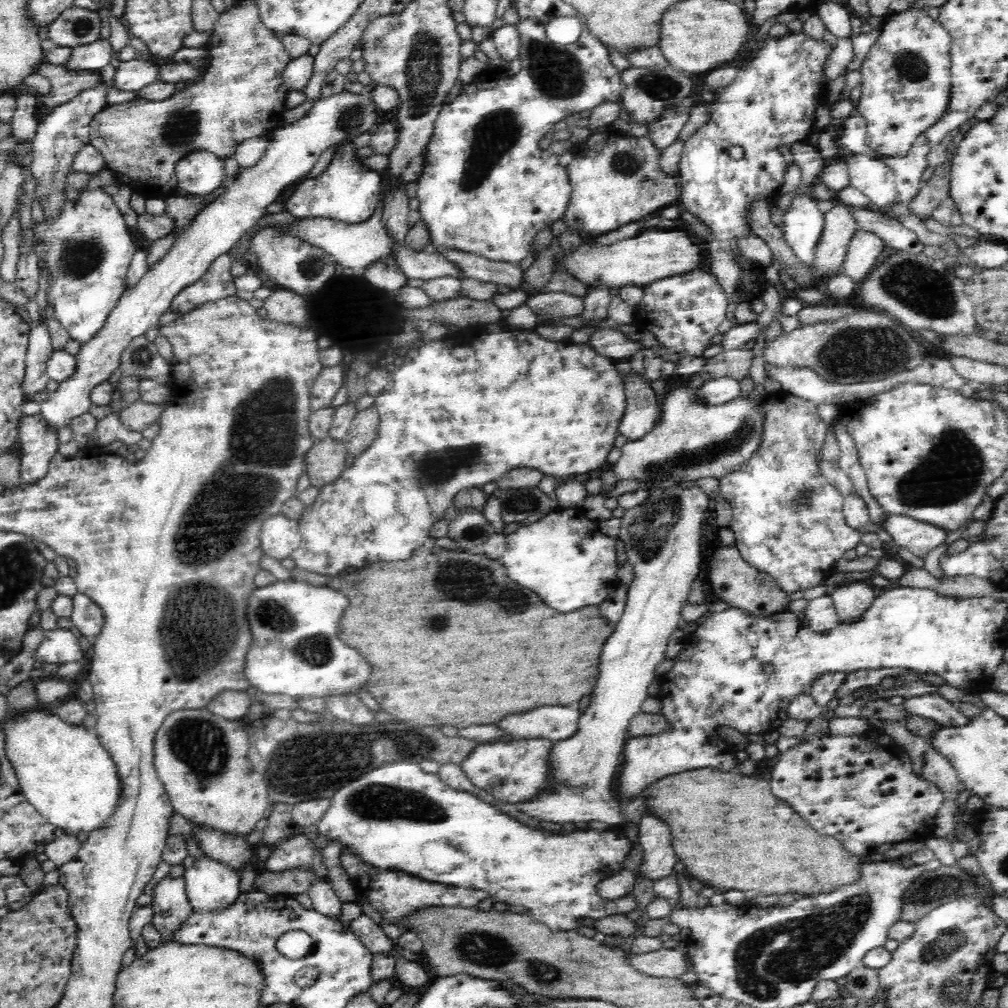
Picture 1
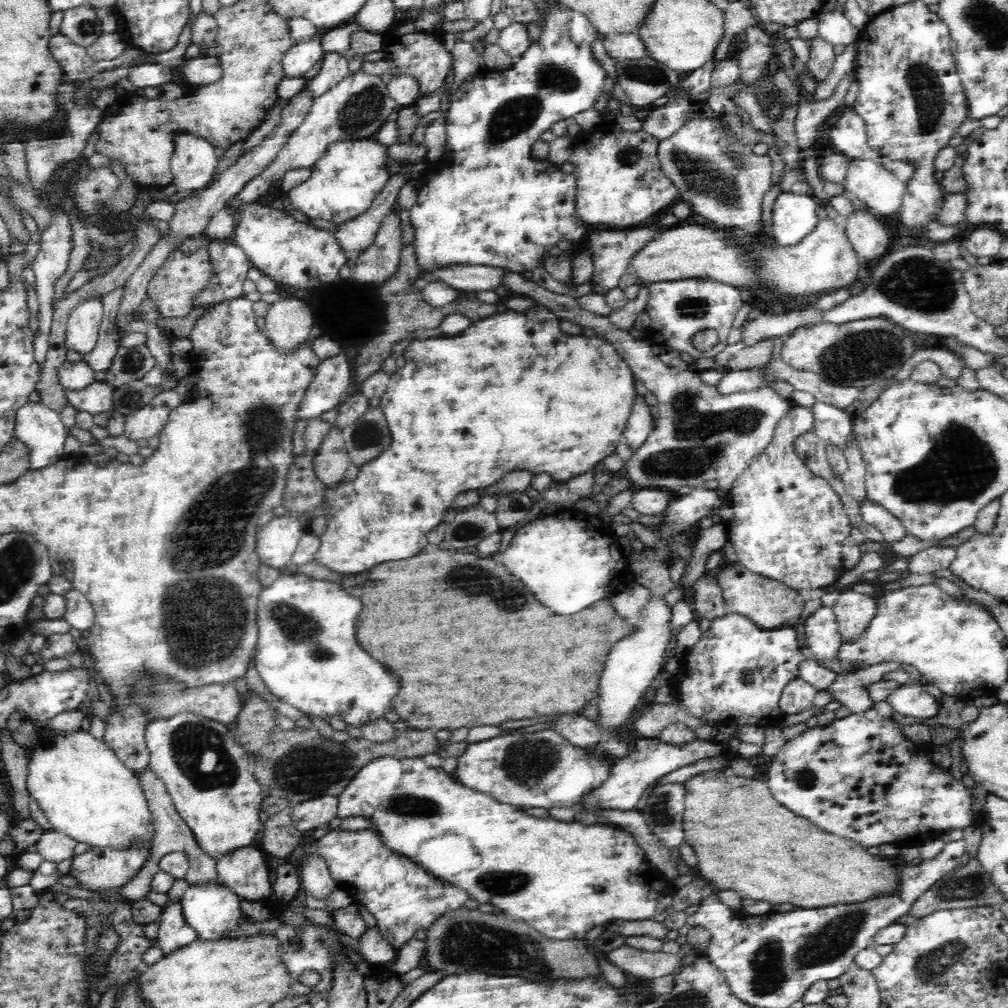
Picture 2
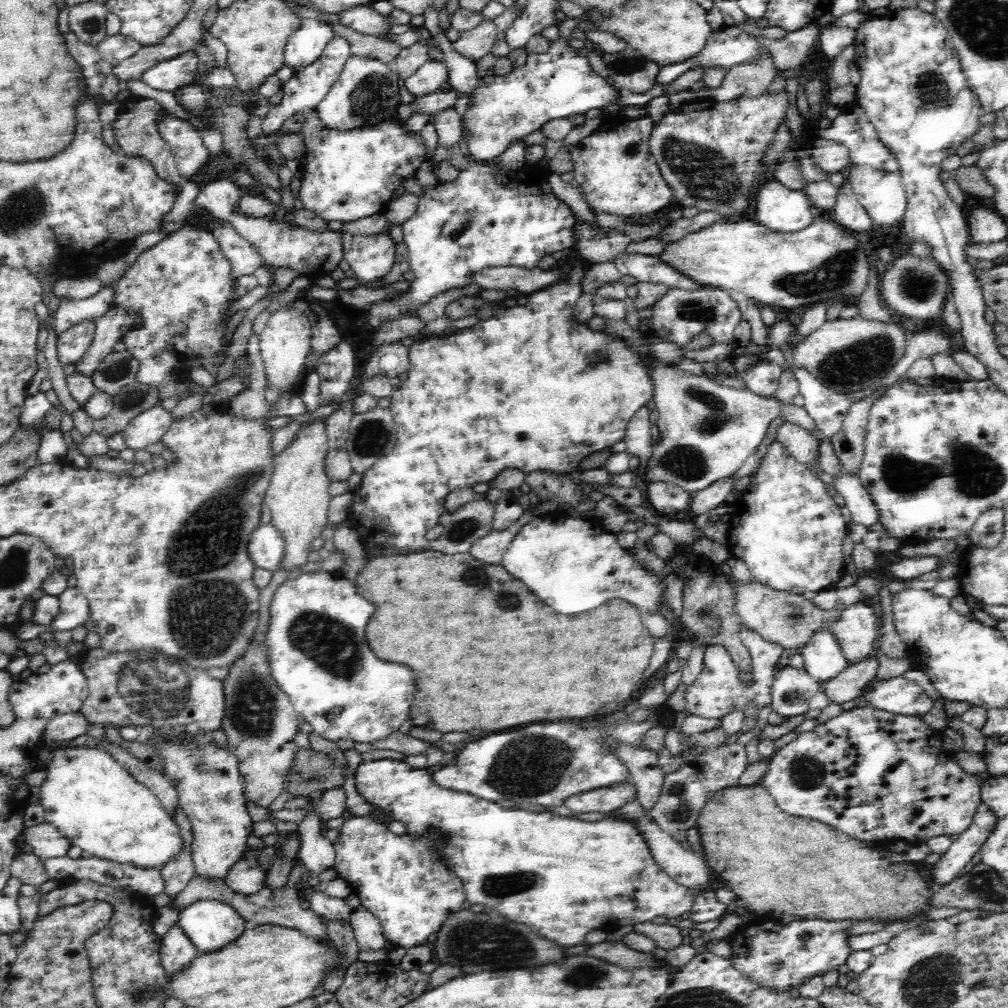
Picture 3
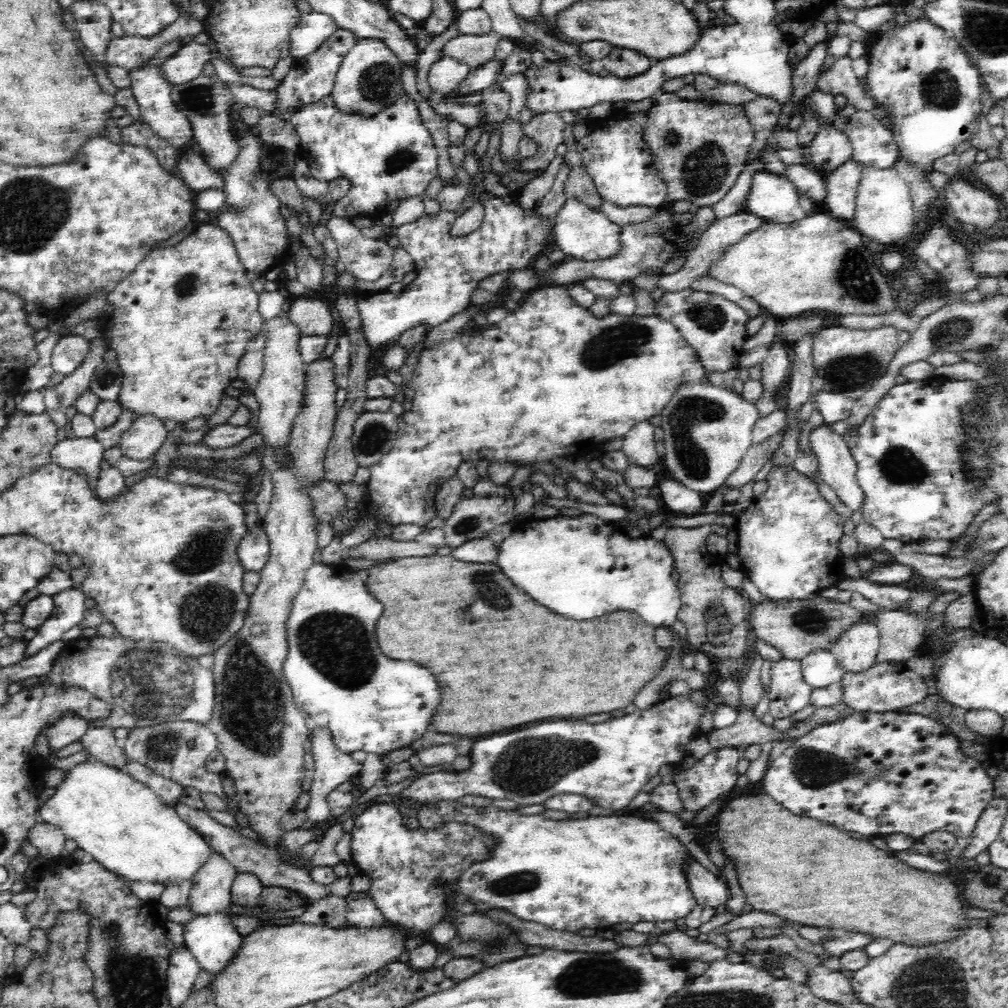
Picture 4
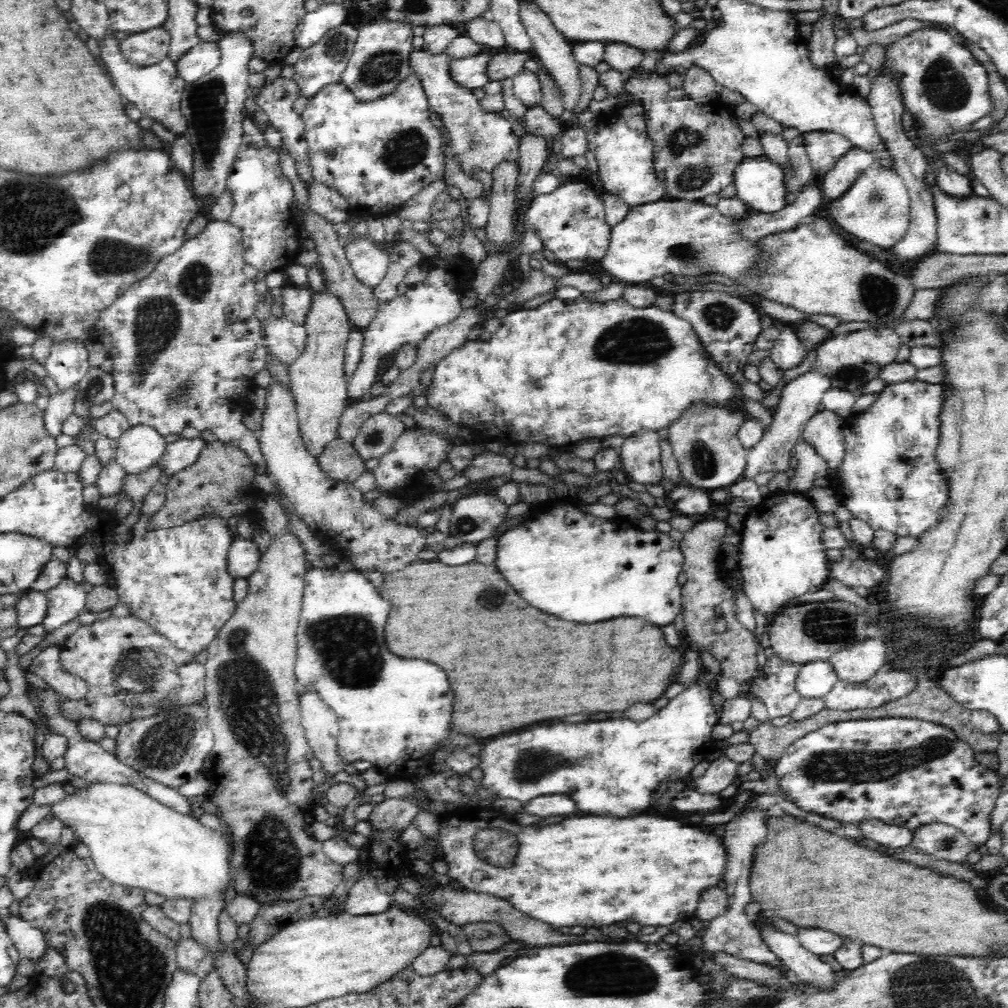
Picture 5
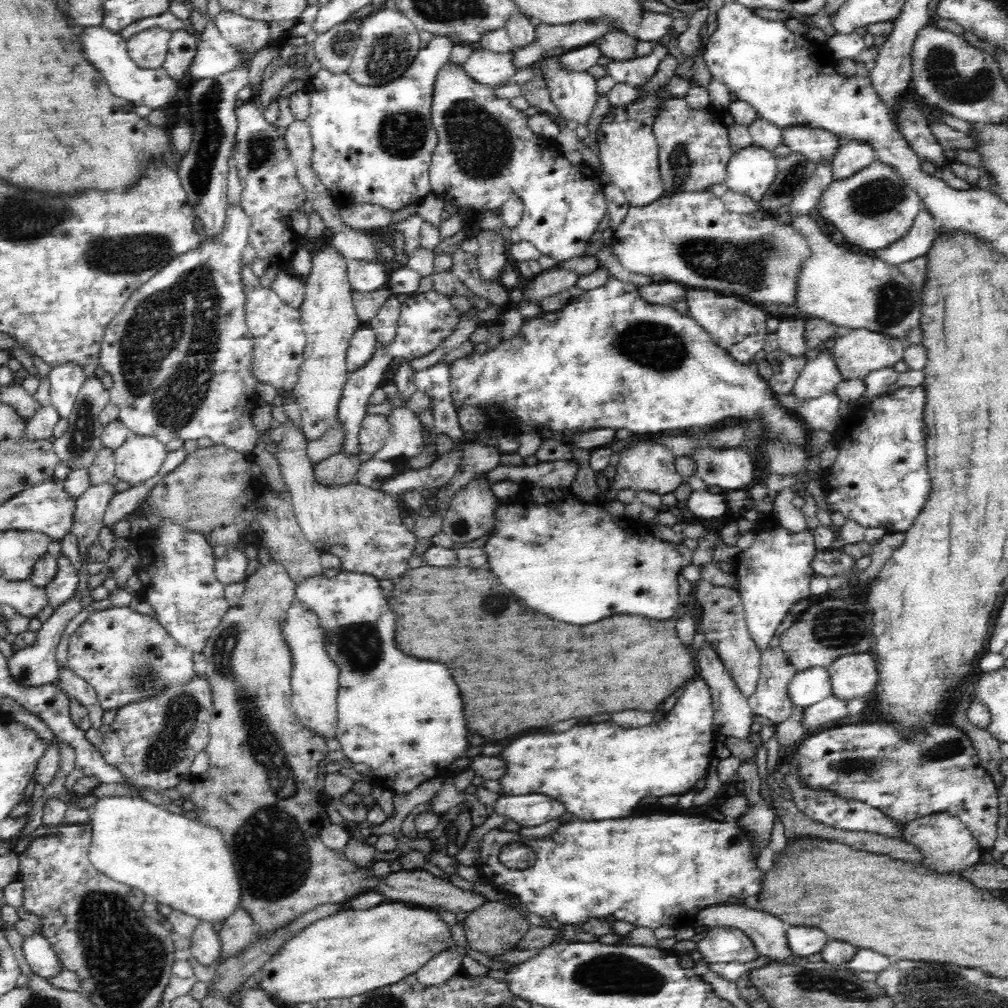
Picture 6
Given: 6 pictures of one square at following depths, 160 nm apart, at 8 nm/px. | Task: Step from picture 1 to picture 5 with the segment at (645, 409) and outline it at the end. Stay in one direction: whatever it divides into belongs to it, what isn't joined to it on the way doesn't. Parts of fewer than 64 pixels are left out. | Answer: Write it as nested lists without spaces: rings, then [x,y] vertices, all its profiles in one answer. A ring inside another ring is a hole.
[[[642,430],[625,438],[618,449],[622,468],[629,480],[640,484],[659,484],[662,480],[660,437],[656,431]]]

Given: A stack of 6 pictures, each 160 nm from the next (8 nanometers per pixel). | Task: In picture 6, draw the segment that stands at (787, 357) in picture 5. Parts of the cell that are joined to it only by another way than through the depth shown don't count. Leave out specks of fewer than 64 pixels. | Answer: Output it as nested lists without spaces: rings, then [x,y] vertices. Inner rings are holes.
[[[804,315],[795,316],[793,318],[784,318],[780,321],[779,328],[776,330],[778,349],[784,354],[794,358],[805,354],[806,339]]]

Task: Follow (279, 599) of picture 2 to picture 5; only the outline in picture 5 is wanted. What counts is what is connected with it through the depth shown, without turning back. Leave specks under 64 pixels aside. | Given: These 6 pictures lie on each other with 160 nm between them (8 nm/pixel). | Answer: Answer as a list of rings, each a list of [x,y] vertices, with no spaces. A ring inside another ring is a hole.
[[[326,567],[324,569],[312,568],[305,574],[305,588],[303,592],[303,600],[301,603],[301,614],[299,626],[297,629],[298,644],[298,662],[296,662],[296,676],[298,676],[298,686],[306,688],[317,694],[321,702],[325,706],[332,709],[336,714],[338,723],[337,734],[337,751],[341,760],[347,763],[356,762],[356,760],[364,760],[371,762],[373,767],[380,770],[389,777],[392,774],[398,774],[405,770],[410,773],[404,780],[415,780],[416,770],[422,770],[422,767],[430,766],[432,763],[431,753],[436,746],[440,746],[442,742],[450,740],[456,736],[451,730],[448,730],[448,716],[452,716],[452,688],[448,688],[448,678],[444,676],[444,670],[432,662],[426,660],[406,660],[406,658],[398,658],[396,654],[388,652],[388,646],[384,644],[384,624],[388,620],[388,602],[382,598],[379,590],[364,576],[361,571],[351,568],[348,571],[340,571],[337,567]]]

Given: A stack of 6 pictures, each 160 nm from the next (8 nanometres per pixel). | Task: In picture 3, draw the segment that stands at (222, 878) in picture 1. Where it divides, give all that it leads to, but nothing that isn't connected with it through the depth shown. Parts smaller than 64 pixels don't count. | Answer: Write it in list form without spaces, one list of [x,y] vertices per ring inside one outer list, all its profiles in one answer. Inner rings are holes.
[[[198,901],[179,911],[180,928],[197,946],[197,952],[212,952],[236,940],[247,922],[225,902]]]

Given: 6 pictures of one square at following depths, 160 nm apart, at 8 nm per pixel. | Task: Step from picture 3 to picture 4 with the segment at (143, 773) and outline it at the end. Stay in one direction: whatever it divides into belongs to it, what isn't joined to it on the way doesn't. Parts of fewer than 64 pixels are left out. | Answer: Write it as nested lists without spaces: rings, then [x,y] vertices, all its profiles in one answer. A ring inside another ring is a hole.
[[[88,728],[81,742],[92,758],[124,770],[128,758],[123,751],[122,743],[115,738],[112,729]]]

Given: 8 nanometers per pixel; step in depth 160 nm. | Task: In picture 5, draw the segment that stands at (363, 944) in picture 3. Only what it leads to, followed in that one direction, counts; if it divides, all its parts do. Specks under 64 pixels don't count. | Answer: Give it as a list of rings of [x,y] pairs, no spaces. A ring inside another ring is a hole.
[[[369,872],[348,890],[345,911],[354,916],[375,915],[383,913],[391,904],[391,896],[378,889]]]

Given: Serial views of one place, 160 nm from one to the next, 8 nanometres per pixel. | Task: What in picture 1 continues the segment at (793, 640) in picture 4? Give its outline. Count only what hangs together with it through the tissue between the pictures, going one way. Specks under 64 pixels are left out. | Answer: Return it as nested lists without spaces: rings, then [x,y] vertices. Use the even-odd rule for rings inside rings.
[[[720,546],[710,560],[710,587],[714,589],[717,600],[725,602],[731,608],[743,609],[756,617],[772,617],[773,614],[788,610],[791,599],[777,581],[769,574],[748,564],[734,546]]]

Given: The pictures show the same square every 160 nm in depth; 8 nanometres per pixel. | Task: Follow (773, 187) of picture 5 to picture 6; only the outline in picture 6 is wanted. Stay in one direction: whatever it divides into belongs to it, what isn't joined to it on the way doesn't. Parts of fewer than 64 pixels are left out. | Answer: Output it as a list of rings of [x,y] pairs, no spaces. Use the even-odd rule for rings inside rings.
[[[752,145],[735,149],[727,164],[726,186],[760,203],[777,174],[777,159],[764,148]]]

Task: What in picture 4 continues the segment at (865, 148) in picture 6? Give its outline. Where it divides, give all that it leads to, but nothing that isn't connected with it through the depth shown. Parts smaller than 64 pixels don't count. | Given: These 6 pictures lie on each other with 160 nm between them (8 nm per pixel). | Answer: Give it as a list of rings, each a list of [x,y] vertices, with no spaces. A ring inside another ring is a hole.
[[[851,159],[825,174],[828,196],[824,197],[822,204],[831,217],[846,223],[854,219],[855,196],[864,167]]]

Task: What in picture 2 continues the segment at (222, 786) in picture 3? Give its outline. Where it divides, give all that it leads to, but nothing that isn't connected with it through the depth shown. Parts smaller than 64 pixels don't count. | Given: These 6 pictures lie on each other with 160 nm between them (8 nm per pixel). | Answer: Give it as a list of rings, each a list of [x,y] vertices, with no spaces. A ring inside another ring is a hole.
[[[194,712],[176,713],[176,716],[160,718],[150,724],[146,734],[146,745],[150,751],[149,767],[164,783],[165,790],[172,797],[173,806],[194,833],[204,854],[218,860],[232,850],[252,846],[261,826],[258,815],[262,808],[264,789],[250,771],[249,754],[238,742],[236,734],[228,732],[224,724]]]

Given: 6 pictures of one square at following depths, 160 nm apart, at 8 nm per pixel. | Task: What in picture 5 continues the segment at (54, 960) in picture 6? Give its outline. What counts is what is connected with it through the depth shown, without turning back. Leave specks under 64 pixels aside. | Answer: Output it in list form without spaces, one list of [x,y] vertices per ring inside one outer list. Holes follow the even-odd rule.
[[[11,914],[4,924],[6,932],[10,935],[21,956],[36,964],[49,947],[44,933],[34,928],[31,922],[20,918],[19,915]]]

